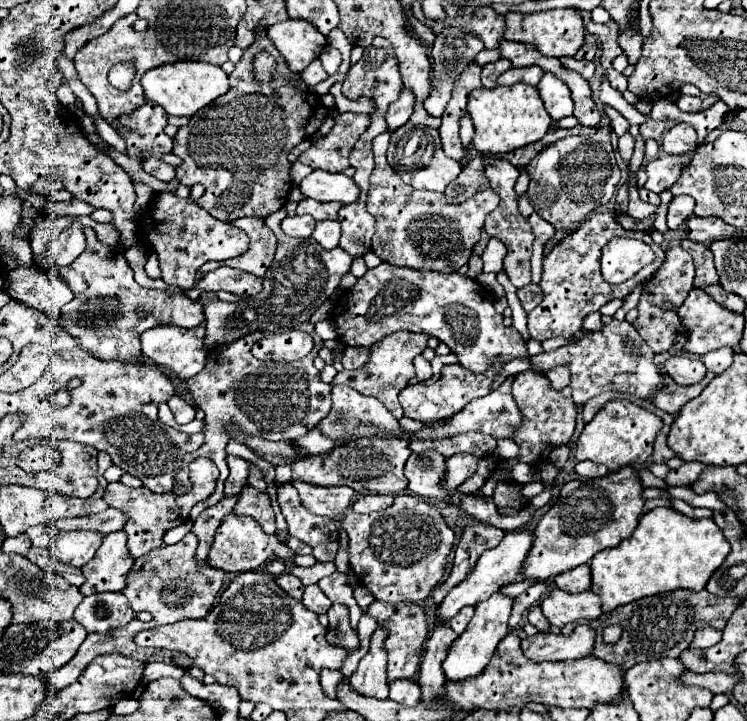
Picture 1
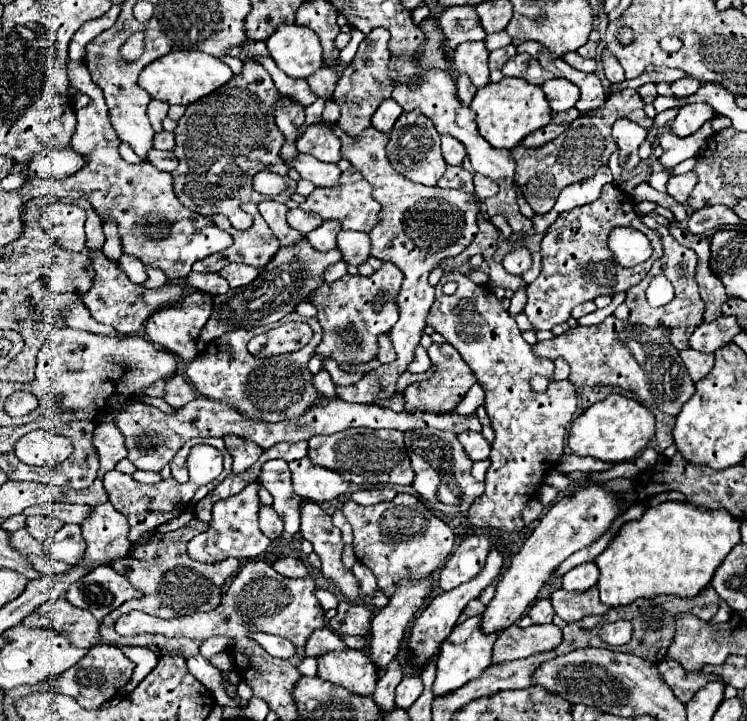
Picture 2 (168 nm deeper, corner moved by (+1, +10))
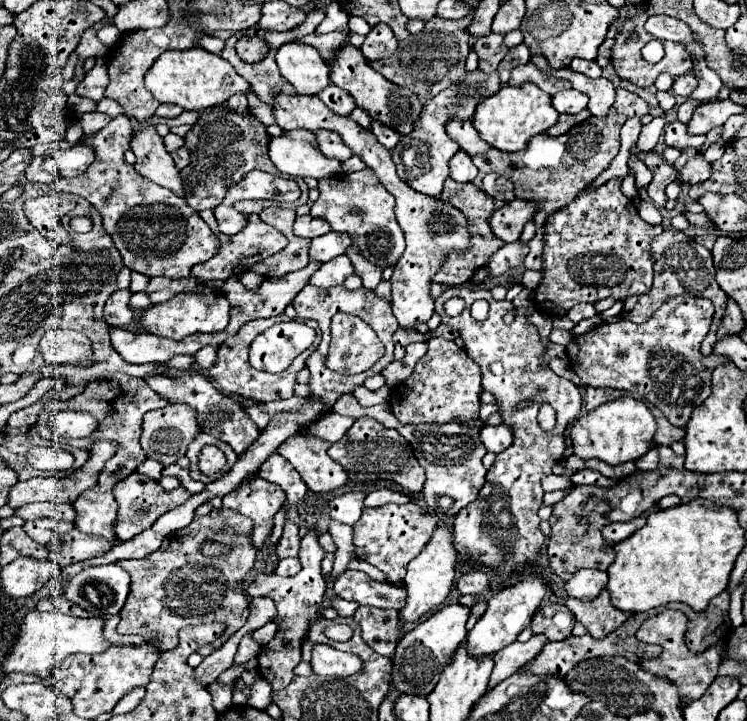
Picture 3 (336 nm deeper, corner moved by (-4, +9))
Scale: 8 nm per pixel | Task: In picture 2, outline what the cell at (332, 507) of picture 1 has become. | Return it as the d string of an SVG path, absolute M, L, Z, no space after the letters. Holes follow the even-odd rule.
M308 457L300 461L292 461L290 471L292 471L294 491L300 497L312 499L316 503L338 499L350 487L350 483L340 473L324 467L316 467L308 461Z

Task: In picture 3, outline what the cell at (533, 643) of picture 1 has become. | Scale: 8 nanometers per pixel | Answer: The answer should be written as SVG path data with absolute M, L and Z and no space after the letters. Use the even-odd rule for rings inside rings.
M535 634L527 642L513 642L505 650L499 650L499 654L493 656L495 666L493 666L493 672L491 672L487 688L489 690L495 688L499 682L503 682L511 674L515 674L521 666L529 664L541 652L545 642L547 642L547 638L543 634Z

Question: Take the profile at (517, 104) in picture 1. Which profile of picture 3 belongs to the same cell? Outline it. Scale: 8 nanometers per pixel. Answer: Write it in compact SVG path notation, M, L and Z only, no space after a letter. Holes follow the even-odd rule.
M525 82L517 88L503 86L495 96L483 100L473 116L473 126L489 146L503 152L525 150L527 142L535 134L547 132L559 118L559 112L551 106L551 96L537 88L533 82Z

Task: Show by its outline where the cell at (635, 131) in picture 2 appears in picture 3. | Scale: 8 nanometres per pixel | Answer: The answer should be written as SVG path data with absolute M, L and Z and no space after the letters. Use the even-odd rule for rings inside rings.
M637 156L629 158L629 170L635 174L635 186L637 186L637 190L649 186L649 182L653 180L653 174L649 172L649 168Z

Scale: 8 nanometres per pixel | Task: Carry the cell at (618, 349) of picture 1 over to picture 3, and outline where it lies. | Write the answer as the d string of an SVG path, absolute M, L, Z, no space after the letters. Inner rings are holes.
M675 296L669 298L647 322L635 324L629 320L617 320L617 322L605 322L595 326L591 332L585 332L581 336L575 336L567 344L567 356L573 366L573 370L579 374L585 386L595 386L595 388L617 388L617 390L629 390L637 392L651 404L655 404L665 418L677 426L685 428L689 422L691 412L701 406L709 394L711 394L711 372L727 364L729 358L725 356L703 356L699 346L703 338L709 332L713 320L713 302L707 298L695 298L695 296Z

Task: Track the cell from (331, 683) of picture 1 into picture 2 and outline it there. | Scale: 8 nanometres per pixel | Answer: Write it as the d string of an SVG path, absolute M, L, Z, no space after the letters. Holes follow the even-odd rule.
M306 657L304 661L300 661L298 669L300 669L302 675L314 677L314 675L318 675L318 659L316 657Z

